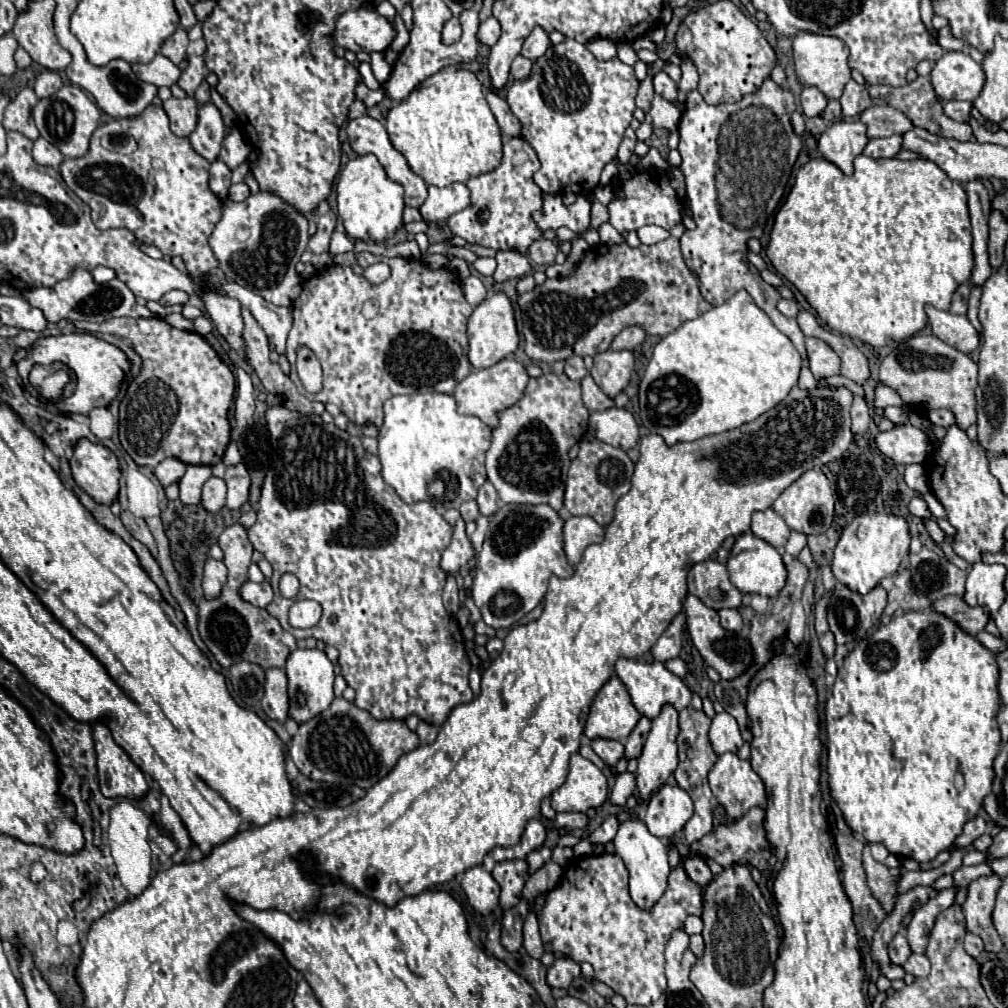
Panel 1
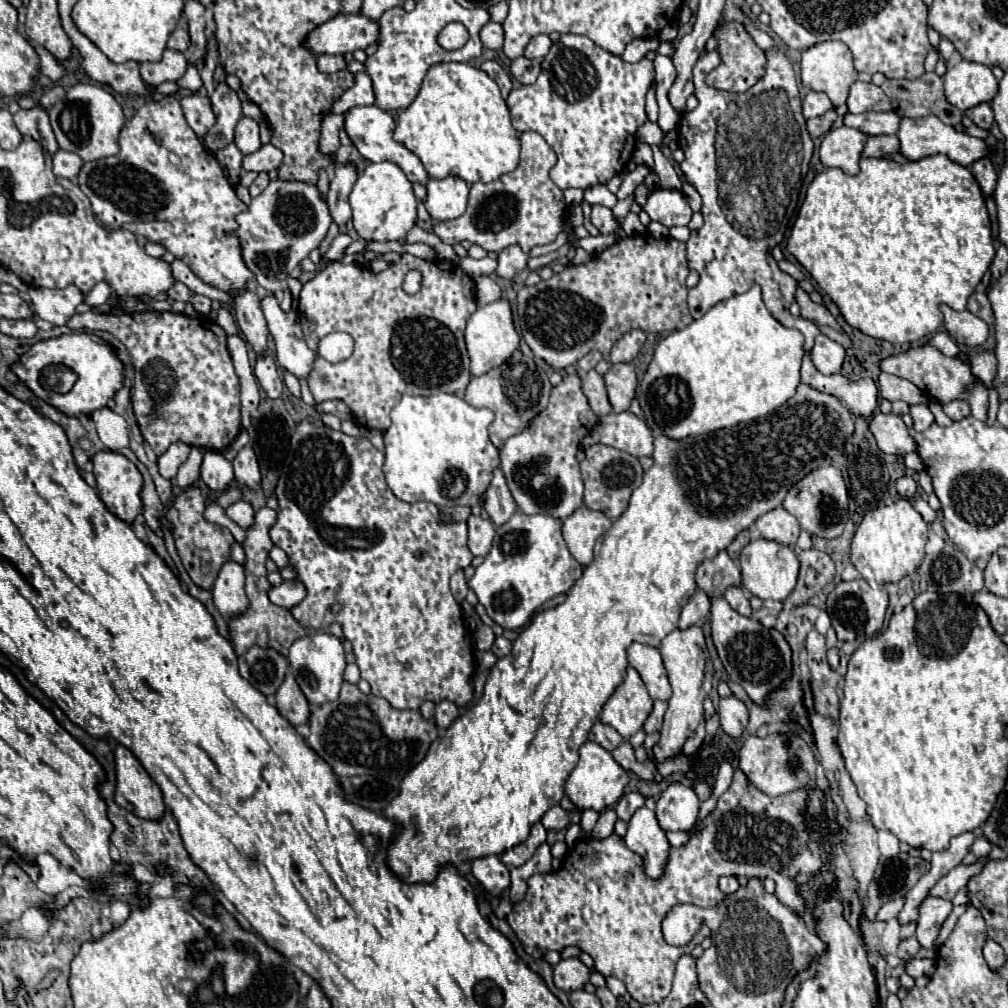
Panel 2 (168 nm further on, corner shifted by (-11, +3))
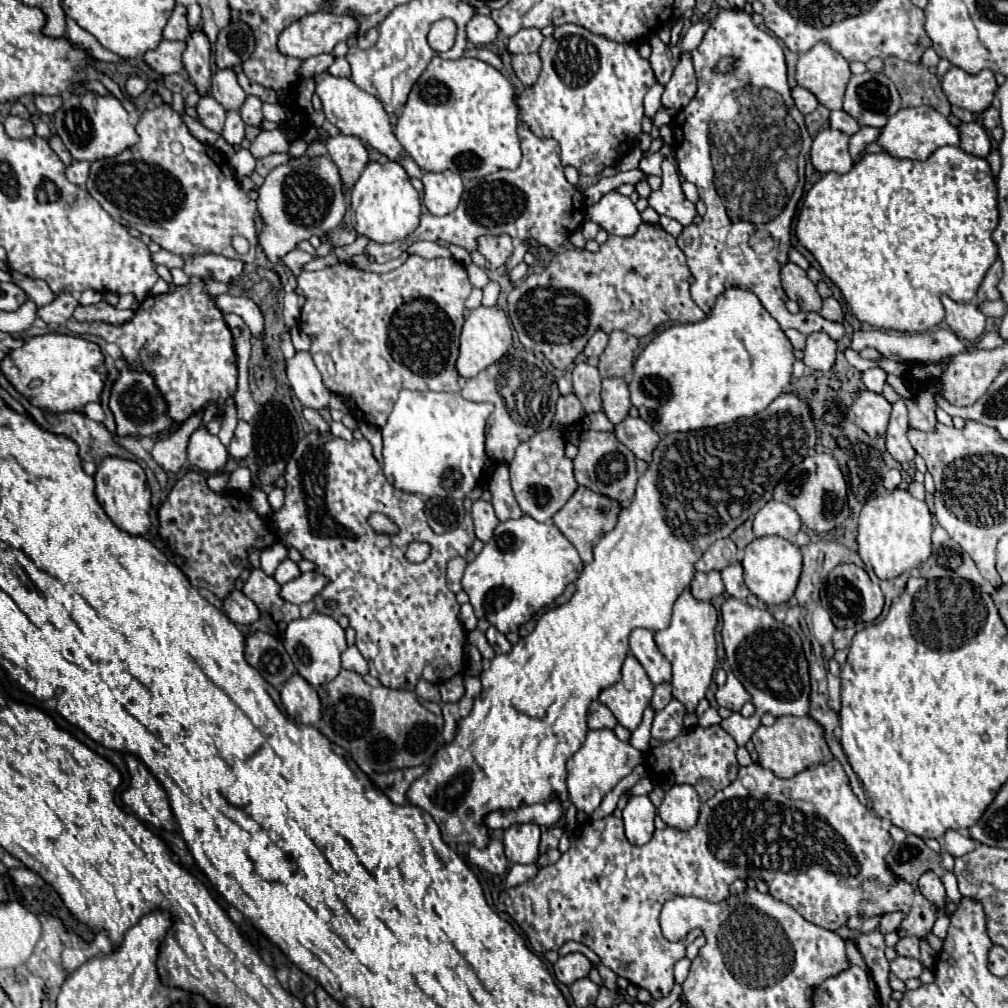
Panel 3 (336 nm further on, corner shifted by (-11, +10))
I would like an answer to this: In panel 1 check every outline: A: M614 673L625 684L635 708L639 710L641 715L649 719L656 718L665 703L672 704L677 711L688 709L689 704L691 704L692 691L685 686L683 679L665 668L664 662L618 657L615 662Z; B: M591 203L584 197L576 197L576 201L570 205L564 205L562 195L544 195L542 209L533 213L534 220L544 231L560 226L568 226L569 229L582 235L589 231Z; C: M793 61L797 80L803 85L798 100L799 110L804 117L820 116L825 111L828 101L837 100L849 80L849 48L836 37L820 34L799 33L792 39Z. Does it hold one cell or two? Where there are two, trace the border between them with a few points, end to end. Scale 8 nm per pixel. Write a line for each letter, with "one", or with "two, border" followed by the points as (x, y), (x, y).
A: one
B: one
C: two, border (803, 87), (814, 86), (828, 100)

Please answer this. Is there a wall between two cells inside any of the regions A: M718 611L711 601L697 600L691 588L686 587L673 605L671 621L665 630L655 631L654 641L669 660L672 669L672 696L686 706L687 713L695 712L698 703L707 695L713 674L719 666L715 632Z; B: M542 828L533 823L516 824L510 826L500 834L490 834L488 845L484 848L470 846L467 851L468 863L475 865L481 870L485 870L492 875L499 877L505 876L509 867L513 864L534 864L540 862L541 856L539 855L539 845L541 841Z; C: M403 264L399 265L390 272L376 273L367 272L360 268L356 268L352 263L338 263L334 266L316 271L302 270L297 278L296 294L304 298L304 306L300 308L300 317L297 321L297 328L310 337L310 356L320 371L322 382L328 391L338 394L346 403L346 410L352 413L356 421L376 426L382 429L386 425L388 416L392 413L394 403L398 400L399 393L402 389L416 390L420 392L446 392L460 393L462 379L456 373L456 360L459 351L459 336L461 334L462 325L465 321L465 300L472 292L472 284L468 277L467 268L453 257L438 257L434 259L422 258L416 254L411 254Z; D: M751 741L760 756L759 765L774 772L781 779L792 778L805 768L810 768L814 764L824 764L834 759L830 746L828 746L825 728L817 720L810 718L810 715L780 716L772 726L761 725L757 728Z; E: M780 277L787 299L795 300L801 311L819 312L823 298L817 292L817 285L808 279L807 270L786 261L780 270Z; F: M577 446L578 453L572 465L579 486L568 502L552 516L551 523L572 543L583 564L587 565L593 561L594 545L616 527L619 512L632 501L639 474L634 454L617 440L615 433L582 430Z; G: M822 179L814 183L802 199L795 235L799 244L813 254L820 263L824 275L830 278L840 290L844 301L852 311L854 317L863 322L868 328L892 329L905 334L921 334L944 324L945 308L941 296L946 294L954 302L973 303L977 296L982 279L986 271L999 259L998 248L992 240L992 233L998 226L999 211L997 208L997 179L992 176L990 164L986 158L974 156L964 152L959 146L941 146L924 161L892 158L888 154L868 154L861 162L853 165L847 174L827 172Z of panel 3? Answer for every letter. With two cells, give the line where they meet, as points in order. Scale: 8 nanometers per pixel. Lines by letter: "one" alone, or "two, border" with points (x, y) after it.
A: one
B: two, border (500, 834), (504, 855), (511, 864)
C: one
D: one
E: one
F: two, border (579, 485), (584, 485), (593, 491), (603, 493), (615, 499), (622, 507)
G: one

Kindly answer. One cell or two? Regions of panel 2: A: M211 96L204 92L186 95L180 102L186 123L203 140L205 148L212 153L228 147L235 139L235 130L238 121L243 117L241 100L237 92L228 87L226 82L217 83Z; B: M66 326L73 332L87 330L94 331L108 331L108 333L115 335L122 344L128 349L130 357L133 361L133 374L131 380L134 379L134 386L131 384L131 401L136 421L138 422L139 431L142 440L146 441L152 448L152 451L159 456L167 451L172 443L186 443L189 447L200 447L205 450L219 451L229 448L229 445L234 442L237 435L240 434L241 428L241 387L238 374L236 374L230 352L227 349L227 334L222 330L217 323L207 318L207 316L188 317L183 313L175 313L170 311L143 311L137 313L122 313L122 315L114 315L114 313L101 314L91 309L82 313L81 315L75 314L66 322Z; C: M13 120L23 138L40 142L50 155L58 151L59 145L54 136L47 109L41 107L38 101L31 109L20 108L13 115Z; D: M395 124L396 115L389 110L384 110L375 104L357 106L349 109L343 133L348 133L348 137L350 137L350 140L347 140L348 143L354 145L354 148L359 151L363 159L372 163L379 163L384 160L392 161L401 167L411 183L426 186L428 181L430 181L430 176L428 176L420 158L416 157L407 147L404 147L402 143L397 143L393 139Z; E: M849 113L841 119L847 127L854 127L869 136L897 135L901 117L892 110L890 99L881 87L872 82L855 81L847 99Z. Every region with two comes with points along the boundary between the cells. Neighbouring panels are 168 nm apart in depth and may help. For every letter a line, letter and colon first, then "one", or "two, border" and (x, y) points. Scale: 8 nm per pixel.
A: two, border (209, 96), (215, 122), (202, 139)
B: one
C: one
D: one
E: two, border (891, 110), (866, 110), (864, 112), (849, 113)

